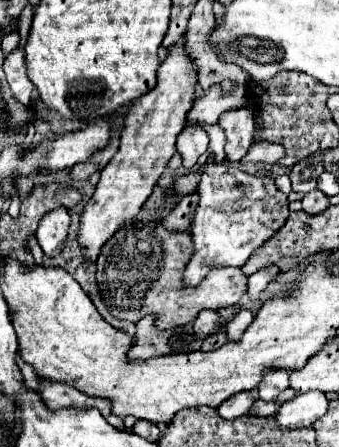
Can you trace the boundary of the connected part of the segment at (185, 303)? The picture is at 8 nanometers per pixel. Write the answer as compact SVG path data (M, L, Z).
M135 220L123 226L103 246L97 258L97 286L107 310L115 318L125 318L133 324L153 314L155 326L167 330L191 324L195 314L205 308L217 310L237 304L247 290L247 276L240 268L214 268L199 286L181 286L181 274L193 250L191 246L189 232L169 232L157 220Z

